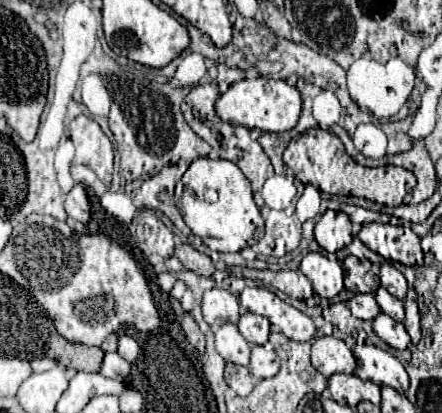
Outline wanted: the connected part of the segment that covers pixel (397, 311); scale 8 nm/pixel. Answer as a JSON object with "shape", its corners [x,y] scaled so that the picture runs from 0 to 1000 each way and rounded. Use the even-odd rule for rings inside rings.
{"shape":[[[857,697],[857,702],[848,707],[848,722],[853,722],[853,736],[862,741],[862,751],[867,751],[876,765],[885,765],[885,770],[898,775],[898,780],[912,780],[916,751],[912,751],[912,731],[907,731],[903,722],[885,717],[871,697]]]}

